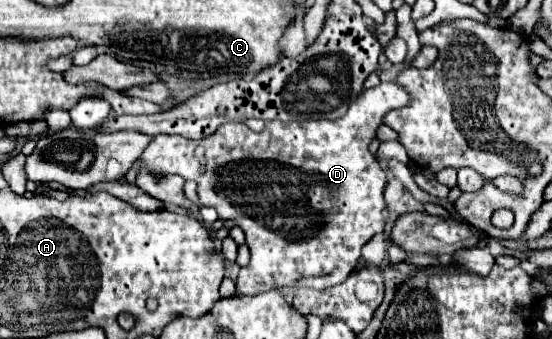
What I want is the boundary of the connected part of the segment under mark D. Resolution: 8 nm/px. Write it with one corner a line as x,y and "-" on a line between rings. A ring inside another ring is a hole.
390,81
366,89
354,103
350,103
348,113
334,121
266,121
266,127
260,133
254,133
244,123
224,123
216,129
216,133
198,141
180,135
156,135
126,179
128,183
134,183
142,165
156,177
176,173
184,179
192,179
198,183
198,197
204,207
214,207
220,219
232,219
244,229
246,245
250,249
250,263
238,273
238,295
258,295
282,287
334,287
354,271
362,245
366,245
376,233
384,231
386,173
368,151
368,145
376,137
382,117
390,109
406,105
408,99
410,95
400,85
-
274,139
278,141
280,151
272,151

